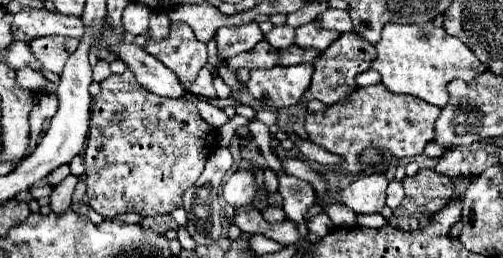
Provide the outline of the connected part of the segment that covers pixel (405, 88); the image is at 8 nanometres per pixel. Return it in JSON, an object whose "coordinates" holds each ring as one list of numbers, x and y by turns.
{"coordinates":[[433,22,425,24,387,24,383,28,381,40,375,44,377,60,371,62,371,68,381,74,381,84,397,94,417,96,433,106,443,108,449,100,447,84,451,80,471,82,481,72,481,62,477,56,455,36,449,36,443,28,437,28]]}

